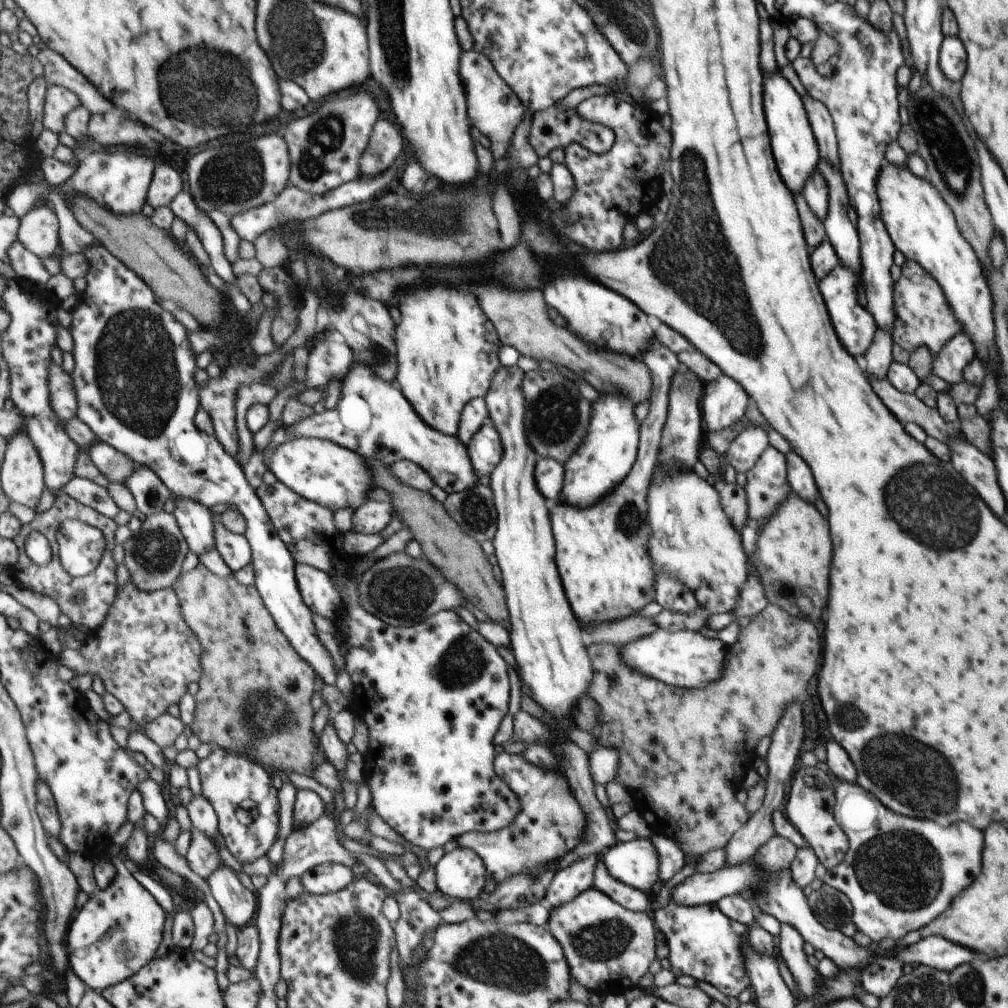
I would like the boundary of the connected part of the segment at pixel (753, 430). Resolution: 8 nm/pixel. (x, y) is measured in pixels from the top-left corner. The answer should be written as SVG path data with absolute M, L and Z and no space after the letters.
M748 426L730 443L725 457L736 472L747 473L756 464L762 452L770 446L768 432L768 429Z

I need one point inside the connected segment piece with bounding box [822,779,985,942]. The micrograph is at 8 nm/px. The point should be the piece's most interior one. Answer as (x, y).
(900, 873)

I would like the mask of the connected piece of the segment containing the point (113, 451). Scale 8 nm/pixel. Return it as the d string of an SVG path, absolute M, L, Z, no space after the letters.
M103 441L88 448L88 454L94 458L100 470L110 478L110 482L126 485L128 478L136 470L134 458L130 458L127 454L120 452L118 448Z

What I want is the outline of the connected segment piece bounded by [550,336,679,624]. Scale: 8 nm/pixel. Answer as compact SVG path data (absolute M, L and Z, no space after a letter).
M655 339L651 343L650 352L640 356L640 360L648 366L654 378L654 396L650 396L650 412L642 423L641 451L633 470L620 487L612 495L606 496L600 503L590 508L576 508L568 504L556 504L550 512L554 512L554 532L558 532L558 568L562 568L562 576L566 576L566 592L570 592L570 604L574 604L574 612L582 616L582 622L614 622L626 620L632 612L640 610L648 602L654 600L654 574L656 567L653 557L650 556L650 529L649 524L649 492L653 482L653 474L660 456L661 439L666 424L666 410L668 410L668 390L676 370L678 370L678 355L664 348L663 344Z

